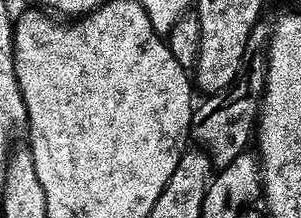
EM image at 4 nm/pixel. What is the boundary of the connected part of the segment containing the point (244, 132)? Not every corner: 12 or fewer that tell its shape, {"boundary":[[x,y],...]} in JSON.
{"boundary":[[272,20],[257,21],[223,91],[194,108],[192,140],[218,170],[254,140]]}

